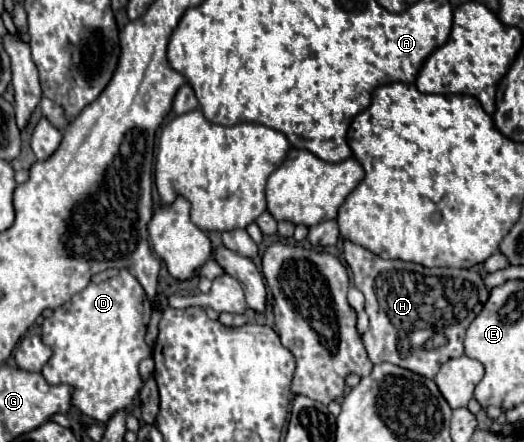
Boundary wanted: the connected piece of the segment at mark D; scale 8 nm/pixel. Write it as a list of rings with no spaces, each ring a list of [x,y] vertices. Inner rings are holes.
[[[127,269],[107,281],[89,283],[41,325],[43,343],[53,349],[53,357],[43,367],[45,381],[71,385],[73,405],[91,419],[107,423],[115,411],[133,403],[143,385],[139,363],[151,357],[151,347],[145,343],[151,313],[151,301]]]

